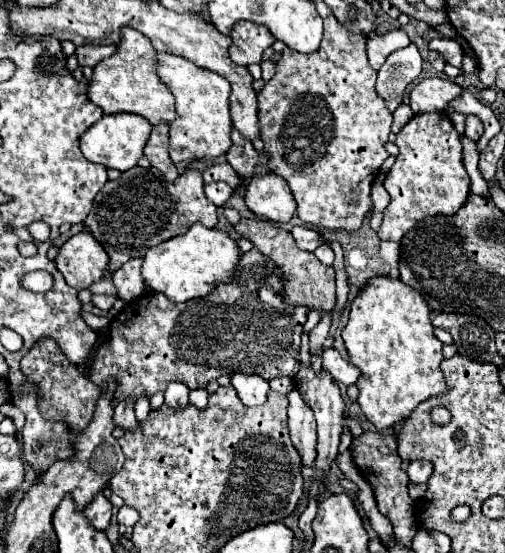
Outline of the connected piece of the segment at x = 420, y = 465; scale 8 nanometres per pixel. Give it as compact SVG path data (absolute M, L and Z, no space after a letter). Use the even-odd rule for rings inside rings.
M413 460L407 468L407 474L413 484L425 484L429 480L429 476L433 474L433 464L425 462L425 460Z

